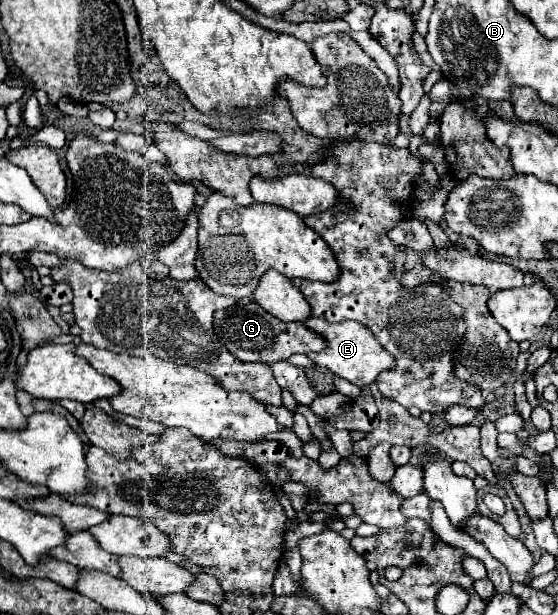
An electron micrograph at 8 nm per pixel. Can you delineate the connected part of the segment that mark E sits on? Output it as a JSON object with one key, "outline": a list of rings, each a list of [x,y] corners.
{"outline":[[[309,316],[305,320],[305,326],[311,328],[315,334],[323,336],[327,346],[321,350],[321,352],[311,352],[309,358],[317,364],[317,366],[327,366],[331,368],[333,374],[349,380],[351,384],[363,388],[363,386],[369,386],[375,382],[375,378],[383,372],[383,370],[391,370],[395,368],[395,360],[389,356],[389,352],[385,348],[381,348],[379,340],[375,340],[375,334],[365,328],[363,324],[359,322],[327,322],[323,320],[323,316]]]}

